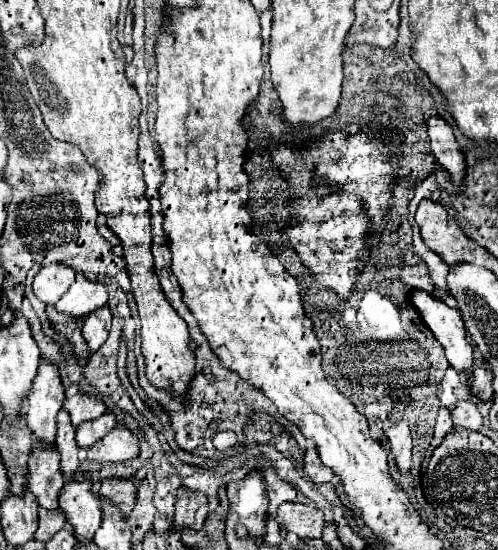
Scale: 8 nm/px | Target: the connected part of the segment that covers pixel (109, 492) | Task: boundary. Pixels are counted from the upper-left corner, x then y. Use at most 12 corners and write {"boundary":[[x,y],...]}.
{"boundary":[[128,479],[100,483],[98,499],[110,501],[130,515],[136,487]]}

